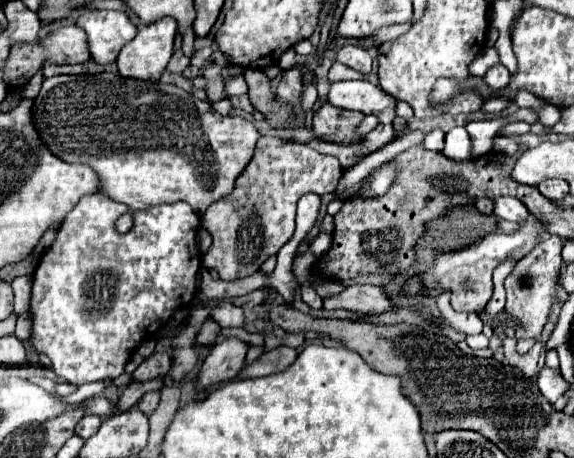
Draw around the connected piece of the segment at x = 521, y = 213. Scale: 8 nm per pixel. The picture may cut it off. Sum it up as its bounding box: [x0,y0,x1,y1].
[494,196,530,222]

